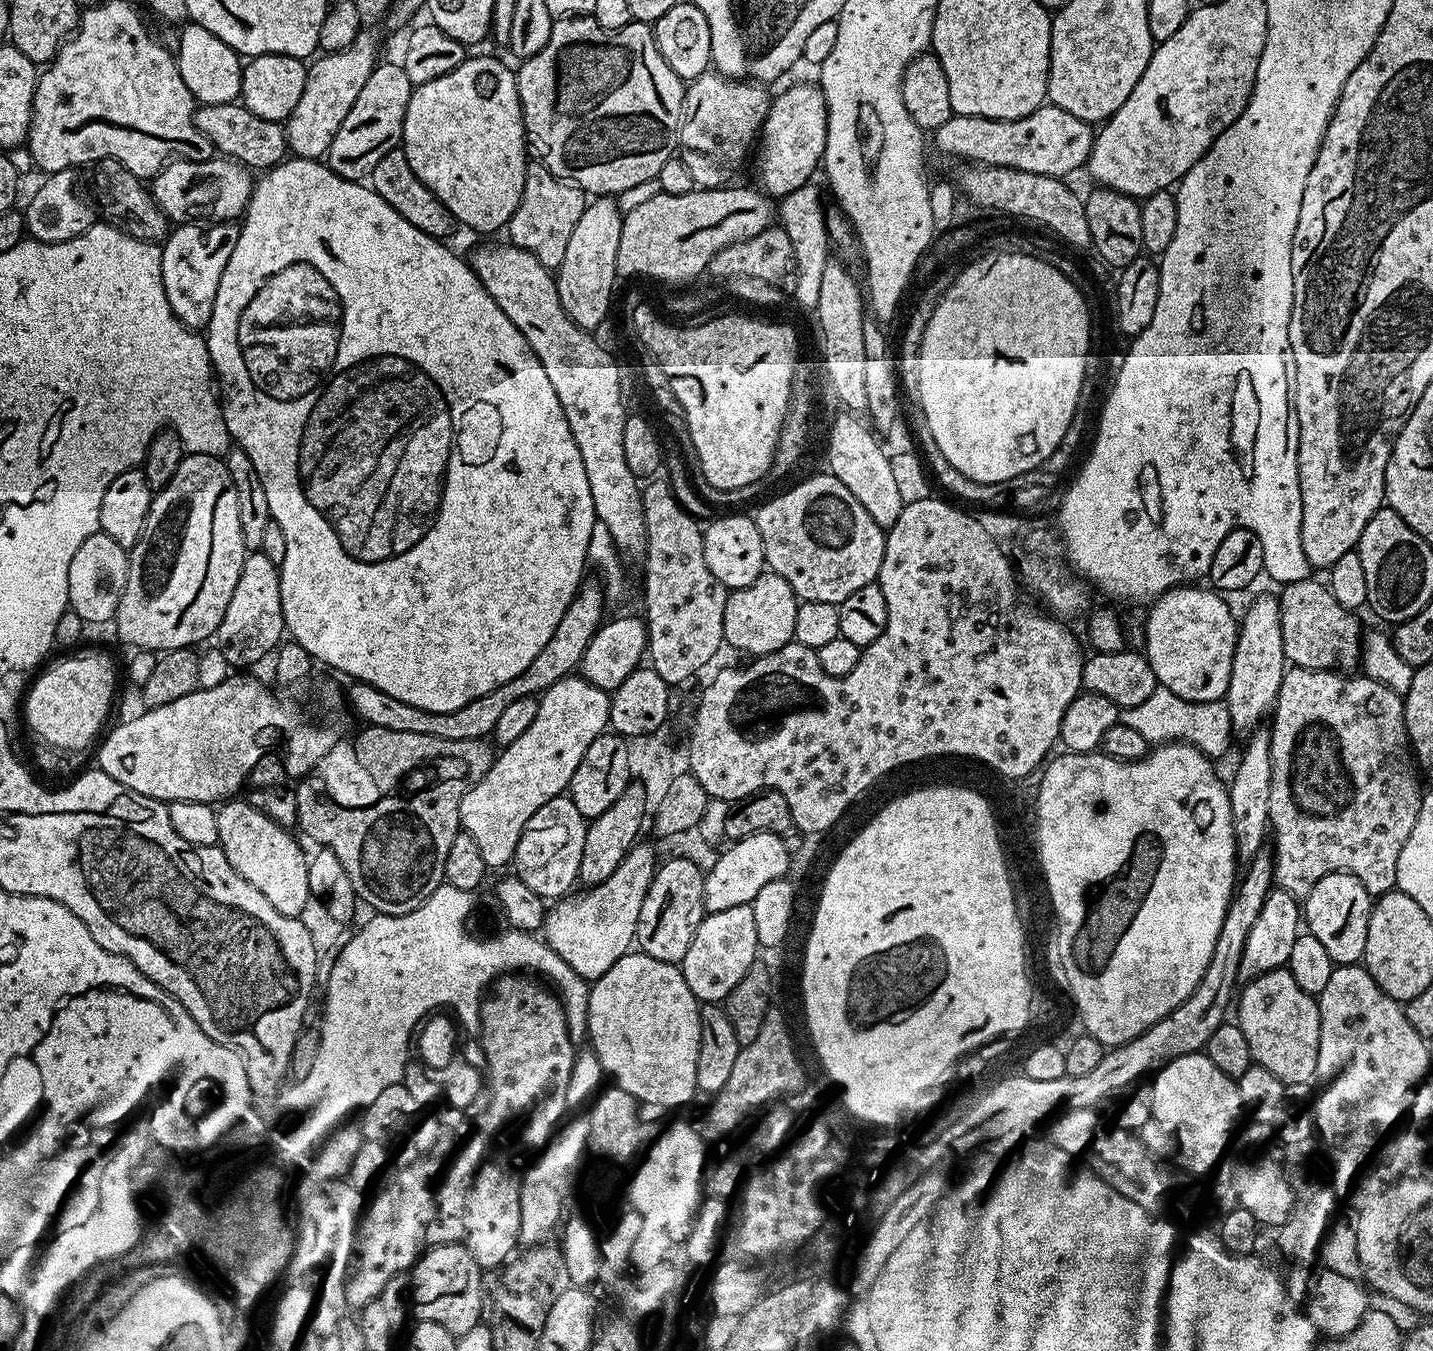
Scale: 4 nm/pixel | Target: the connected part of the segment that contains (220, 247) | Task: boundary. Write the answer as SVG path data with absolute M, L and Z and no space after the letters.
M184 222L173 227L160 248L162 258L162 286L166 286L166 298L170 298L170 308L180 319L180 323L193 330L207 329L210 314L214 314L214 298L218 294L218 282L234 246L238 246L240 224L236 222Z

